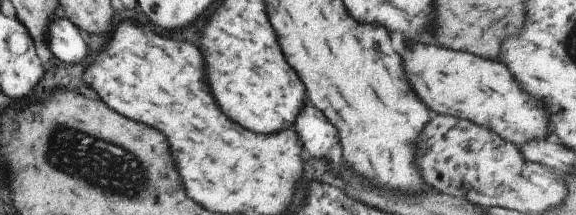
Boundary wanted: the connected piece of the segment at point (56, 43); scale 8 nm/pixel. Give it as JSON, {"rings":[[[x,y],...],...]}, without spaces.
{"rings":[[[53,16],[53,21],[46,25],[46,47],[58,63],[76,65],[85,59],[87,47],[83,42],[76,25],[67,18]]]}

